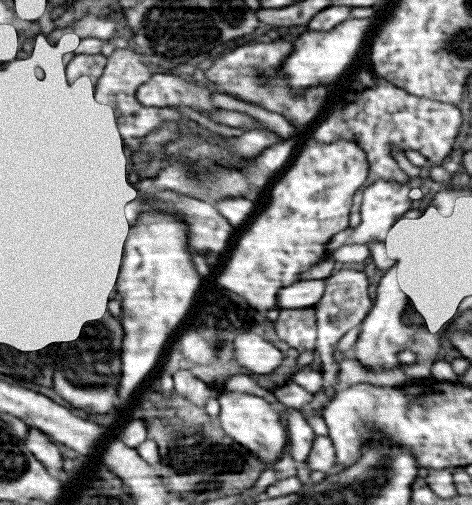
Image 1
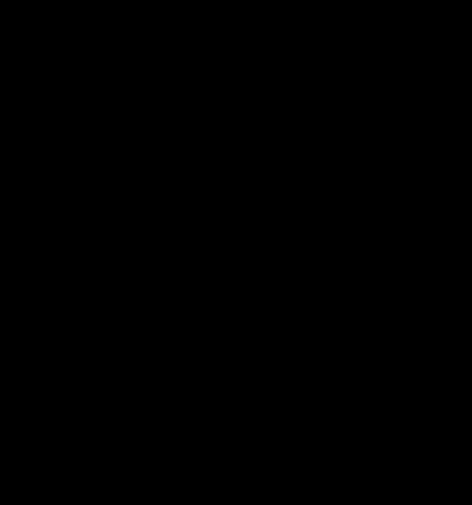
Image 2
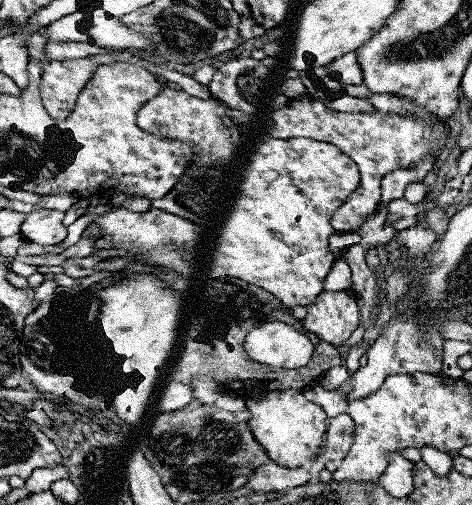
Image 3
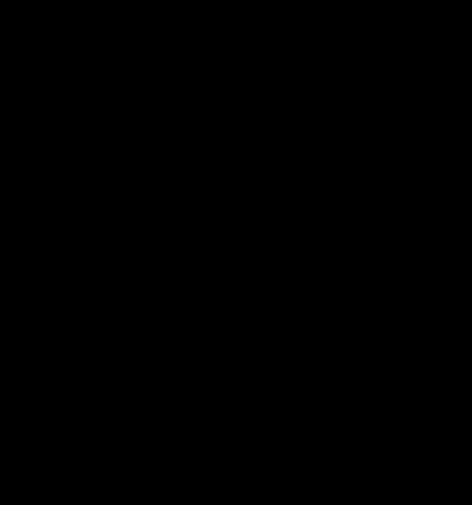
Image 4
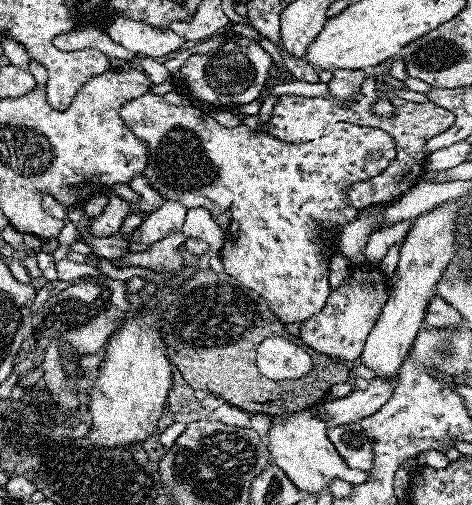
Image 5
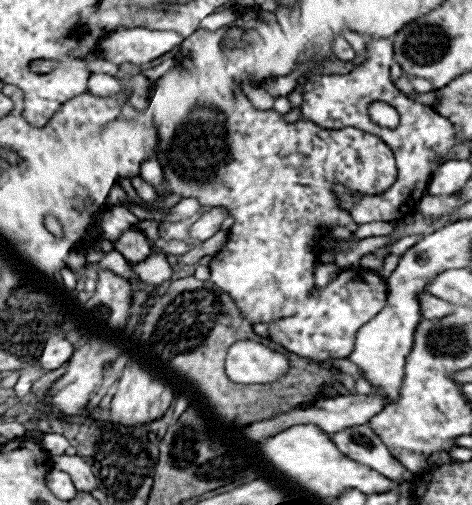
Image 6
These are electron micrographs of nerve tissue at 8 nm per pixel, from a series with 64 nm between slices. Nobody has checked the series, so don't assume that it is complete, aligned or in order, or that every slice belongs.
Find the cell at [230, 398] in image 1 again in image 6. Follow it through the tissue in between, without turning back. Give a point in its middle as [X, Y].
[315, 472]

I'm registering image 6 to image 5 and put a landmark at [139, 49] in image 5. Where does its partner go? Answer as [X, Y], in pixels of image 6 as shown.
[123, 60]

